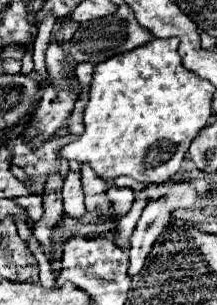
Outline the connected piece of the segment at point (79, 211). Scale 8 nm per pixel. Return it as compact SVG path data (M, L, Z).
M69 172L63 184L63 204L65 214L81 220L85 216L85 204L83 204L83 190L81 190L81 176L75 172Z

